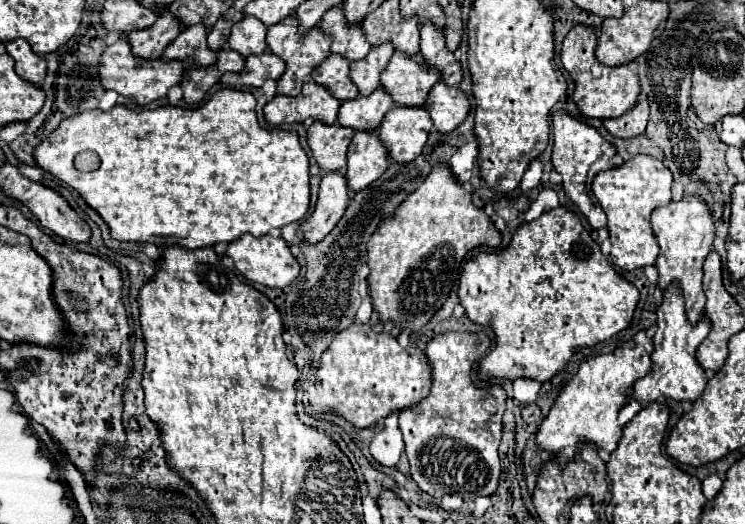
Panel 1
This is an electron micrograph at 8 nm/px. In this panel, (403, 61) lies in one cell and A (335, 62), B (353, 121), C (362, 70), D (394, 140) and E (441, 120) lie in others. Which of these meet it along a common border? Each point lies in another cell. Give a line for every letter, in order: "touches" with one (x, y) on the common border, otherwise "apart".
A: apart
B: touches (389, 93)
C: touches (385, 67)
D: touches (409, 105)
E: touches (430, 90)

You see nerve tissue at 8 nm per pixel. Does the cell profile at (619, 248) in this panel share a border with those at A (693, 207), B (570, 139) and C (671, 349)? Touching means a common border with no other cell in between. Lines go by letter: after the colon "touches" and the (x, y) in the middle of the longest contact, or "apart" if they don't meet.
A: touches (653, 229)
B: touches (597, 199)
C: apart

